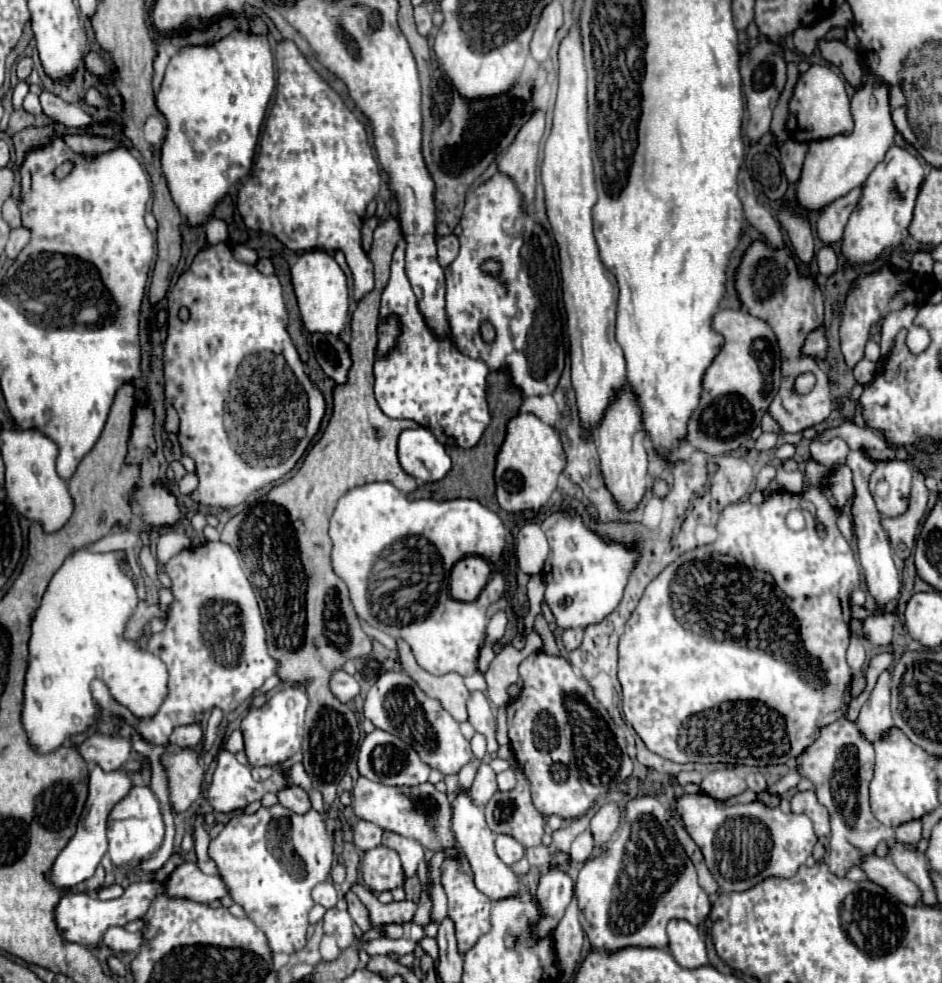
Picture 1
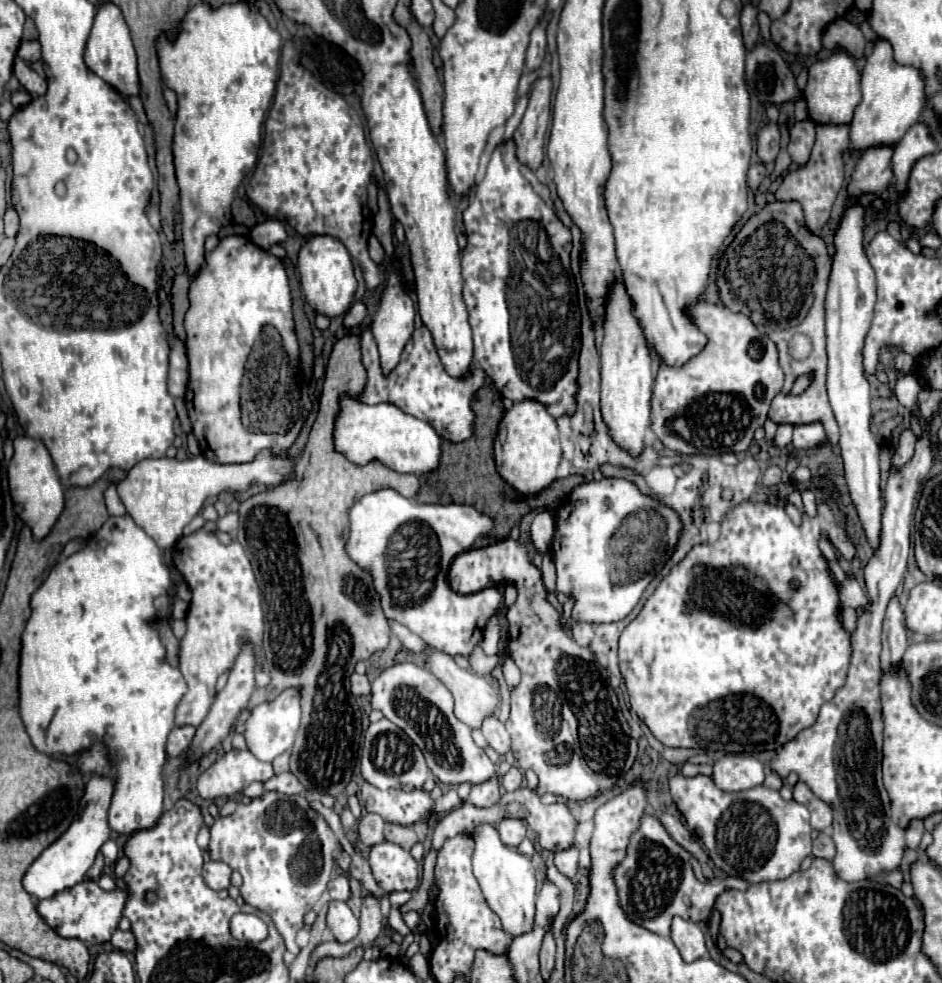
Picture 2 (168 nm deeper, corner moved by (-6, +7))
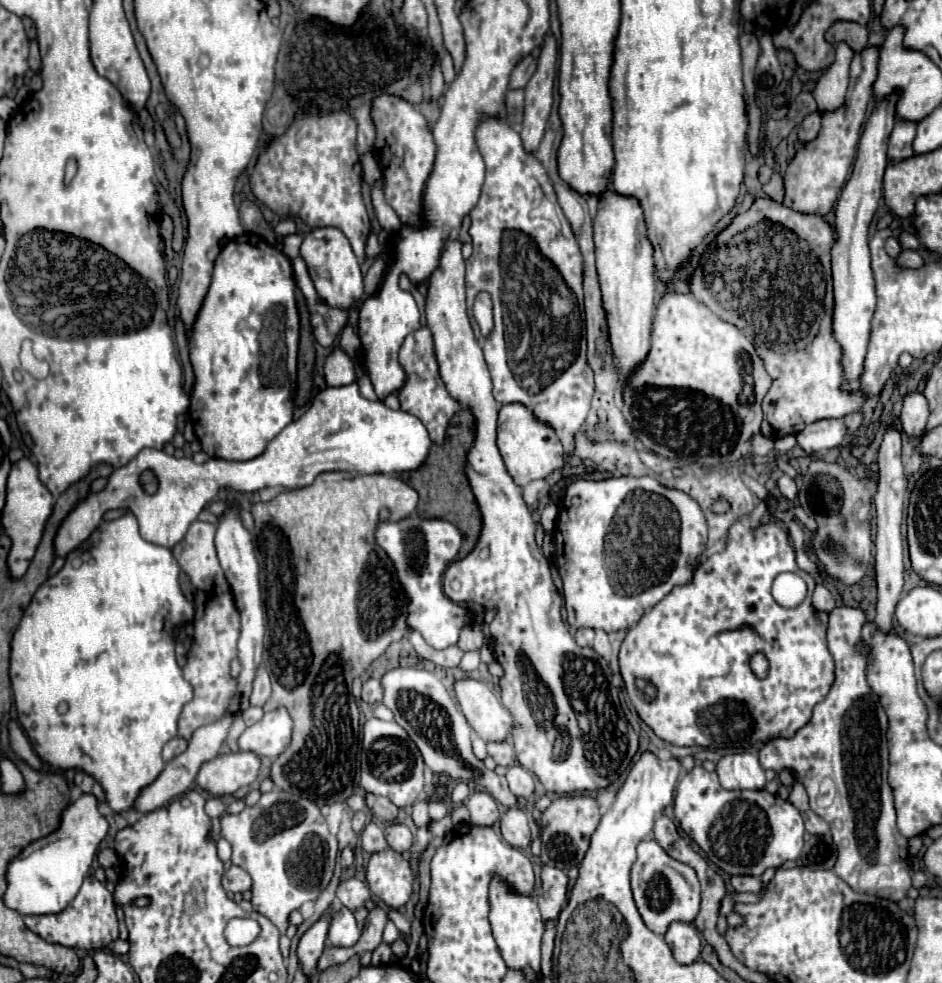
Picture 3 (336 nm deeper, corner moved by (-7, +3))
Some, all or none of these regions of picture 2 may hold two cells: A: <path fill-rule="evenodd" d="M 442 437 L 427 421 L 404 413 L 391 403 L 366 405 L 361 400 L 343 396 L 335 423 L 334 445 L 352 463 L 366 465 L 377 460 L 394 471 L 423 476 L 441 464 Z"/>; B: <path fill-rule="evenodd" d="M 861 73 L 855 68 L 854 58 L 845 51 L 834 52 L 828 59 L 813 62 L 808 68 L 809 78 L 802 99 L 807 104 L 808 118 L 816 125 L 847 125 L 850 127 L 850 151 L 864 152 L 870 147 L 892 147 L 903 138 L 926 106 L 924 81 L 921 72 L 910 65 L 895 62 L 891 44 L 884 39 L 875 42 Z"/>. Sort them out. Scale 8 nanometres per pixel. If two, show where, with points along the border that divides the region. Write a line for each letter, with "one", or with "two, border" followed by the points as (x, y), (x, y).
A: one
B: two, border (860, 73), (859, 90), (861, 98), (854, 109), (848, 126)

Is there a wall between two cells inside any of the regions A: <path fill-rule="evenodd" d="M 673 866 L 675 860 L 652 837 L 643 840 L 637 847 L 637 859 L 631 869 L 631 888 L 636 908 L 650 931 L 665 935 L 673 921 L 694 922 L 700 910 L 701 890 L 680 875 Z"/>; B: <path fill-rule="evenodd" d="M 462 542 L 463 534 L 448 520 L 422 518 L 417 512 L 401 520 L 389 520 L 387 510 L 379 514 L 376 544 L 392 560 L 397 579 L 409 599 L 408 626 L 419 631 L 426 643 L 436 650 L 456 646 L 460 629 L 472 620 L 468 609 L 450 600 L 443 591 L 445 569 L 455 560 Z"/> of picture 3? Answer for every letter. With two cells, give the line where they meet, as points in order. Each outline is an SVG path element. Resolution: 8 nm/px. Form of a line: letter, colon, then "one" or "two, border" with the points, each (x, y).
A: one
B: one

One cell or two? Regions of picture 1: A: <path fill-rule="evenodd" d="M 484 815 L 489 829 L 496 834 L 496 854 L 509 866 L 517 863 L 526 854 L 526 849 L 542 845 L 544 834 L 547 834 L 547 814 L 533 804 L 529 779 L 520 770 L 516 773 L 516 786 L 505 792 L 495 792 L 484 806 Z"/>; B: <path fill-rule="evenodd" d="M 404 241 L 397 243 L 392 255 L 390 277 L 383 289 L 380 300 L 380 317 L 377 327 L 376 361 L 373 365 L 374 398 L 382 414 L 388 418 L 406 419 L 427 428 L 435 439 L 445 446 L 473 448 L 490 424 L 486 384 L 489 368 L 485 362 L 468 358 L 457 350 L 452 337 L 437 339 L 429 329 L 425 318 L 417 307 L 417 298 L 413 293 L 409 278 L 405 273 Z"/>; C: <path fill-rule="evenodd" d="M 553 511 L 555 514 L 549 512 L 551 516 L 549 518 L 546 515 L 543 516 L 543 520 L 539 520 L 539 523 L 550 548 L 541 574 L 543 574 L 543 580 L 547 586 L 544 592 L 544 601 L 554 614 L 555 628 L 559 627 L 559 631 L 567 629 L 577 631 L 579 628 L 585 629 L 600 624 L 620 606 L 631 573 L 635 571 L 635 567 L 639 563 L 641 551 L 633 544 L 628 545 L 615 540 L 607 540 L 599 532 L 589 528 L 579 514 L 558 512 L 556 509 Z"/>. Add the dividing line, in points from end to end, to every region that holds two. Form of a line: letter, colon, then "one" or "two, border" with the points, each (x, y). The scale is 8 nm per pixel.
A: two, border (496, 834), (507, 833), (526, 848)
B: two, border (381, 319), (394, 314), (400, 322), (401, 330), (390, 352), (376, 359)
C: one

